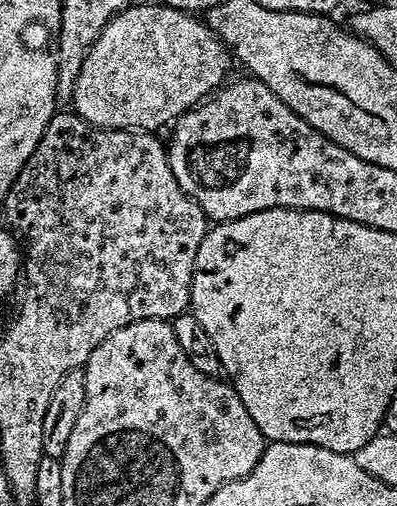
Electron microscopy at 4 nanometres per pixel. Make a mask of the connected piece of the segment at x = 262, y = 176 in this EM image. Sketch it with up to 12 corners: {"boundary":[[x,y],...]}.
{"boundary":[[264,83],[184,111],[167,161],[209,220],[344,215],[376,165]]}

